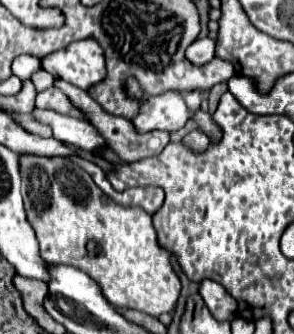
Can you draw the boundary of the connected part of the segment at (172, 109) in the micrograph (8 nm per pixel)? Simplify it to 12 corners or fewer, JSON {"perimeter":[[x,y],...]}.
{"perimeter":[[136,79],[126,93],[140,103],[136,133],[178,131],[196,119],[180,91],[144,95]]}

